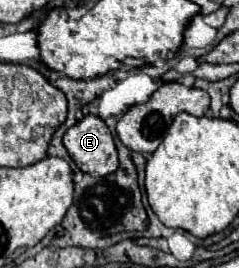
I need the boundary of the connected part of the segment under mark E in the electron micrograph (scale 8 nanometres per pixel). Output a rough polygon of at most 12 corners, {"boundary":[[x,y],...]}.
{"boundary":[[89,114],[63,144],[85,174],[119,168],[113,134]]}

